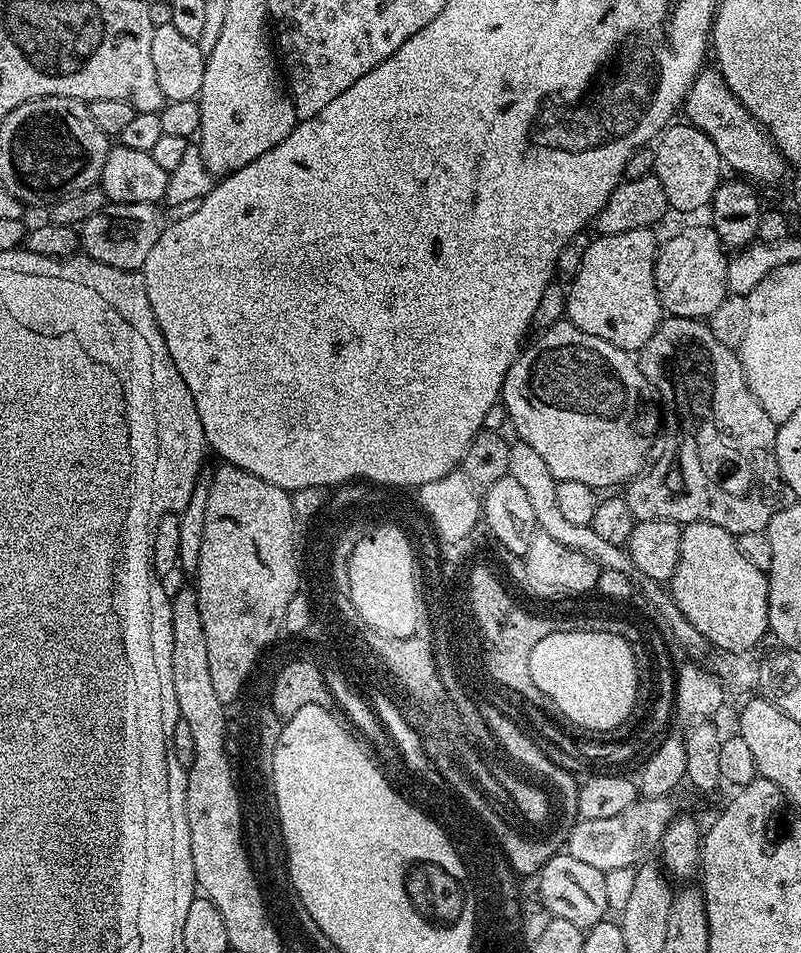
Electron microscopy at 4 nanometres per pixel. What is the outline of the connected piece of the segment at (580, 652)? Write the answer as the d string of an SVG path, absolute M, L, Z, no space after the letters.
M550 634L534 646L532 673L536 692L545 692L570 723L593 734L612 728L632 704L632 656L612 636Z

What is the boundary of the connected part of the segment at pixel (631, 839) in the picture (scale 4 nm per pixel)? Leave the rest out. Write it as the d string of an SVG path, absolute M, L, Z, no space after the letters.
M672 794L637 798L626 810L622 810L622 814L613 814L611 818L577 819L567 840L567 855L587 862L594 866L594 870L602 870L604 873L639 865L647 857L644 855L659 845L669 822L676 819L678 809L675 798Z

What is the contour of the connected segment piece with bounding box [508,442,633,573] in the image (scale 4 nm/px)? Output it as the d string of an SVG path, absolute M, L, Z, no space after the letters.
M522 442L512 444L508 475L514 478L514 482L519 482L522 491L526 493L530 506L534 509L536 526L540 532L550 534L550 538L554 538L554 542L562 542L562 546L570 546L572 550L586 554L591 560L596 561L601 569L609 568L627 573L633 571L632 559L628 557L627 551L621 545L605 542L599 534L594 534L591 526L579 528L574 526L574 522L570 522L563 516L562 510L558 506L558 481L554 478L554 474L550 474L550 469L546 467L543 458L530 446L526 446Z

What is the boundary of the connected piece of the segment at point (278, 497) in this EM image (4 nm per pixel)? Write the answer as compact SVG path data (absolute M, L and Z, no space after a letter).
M221 463L220 469L208 480L208 497L206 498L206 526L202 526L202 550L198 558L198 566L194 573L194 591L198 598L198 610L202 614L202 626L206 633L206 651L208 661L210 662L210 678L214 685L214 691L218 696L236 695L236 688L240 688L240 680L244 680L244 672L248 672L248 664L252 664L253 657L256 657L257 649L260 649L265 640L272 637L275 626L281 621L282 615L286 614L286 606L290 603L290 598L294 598L302 588L302 579L300 573L295 571L297 563L292 558L292 546L289 536L298 532L298 521L295 512L292 509L292 497L285 488L281 492L270 487L270 482L262 482L254 474L242 470L233 464Z

